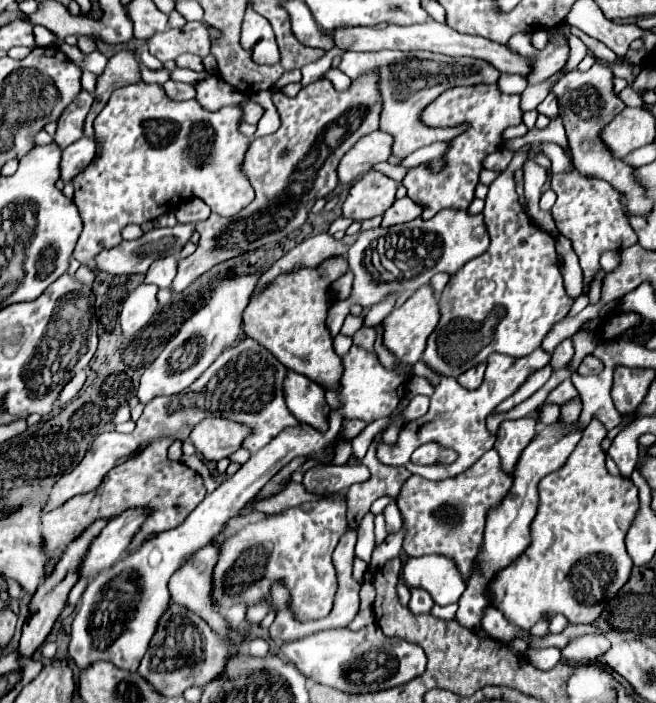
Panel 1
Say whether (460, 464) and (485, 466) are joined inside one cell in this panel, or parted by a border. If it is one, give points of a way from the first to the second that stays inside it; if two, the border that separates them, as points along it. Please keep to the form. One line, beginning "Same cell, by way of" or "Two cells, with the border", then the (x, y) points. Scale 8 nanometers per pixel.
Two cells, with the border (408, 475), (419, 475), (424, 479), (434, 481), (449, 479), (459, 475), (462, 471), (466, 471), (486, 451), (494, 448)

